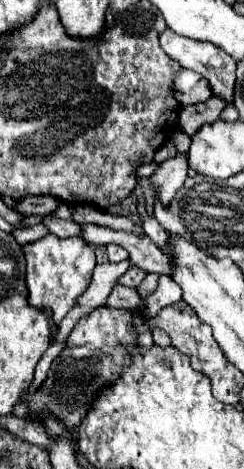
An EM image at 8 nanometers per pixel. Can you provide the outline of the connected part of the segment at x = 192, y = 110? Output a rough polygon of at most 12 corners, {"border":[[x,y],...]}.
{"border":[[224,100],[182,106],[180,128],[188,136],[202,124],[216,122]]}

